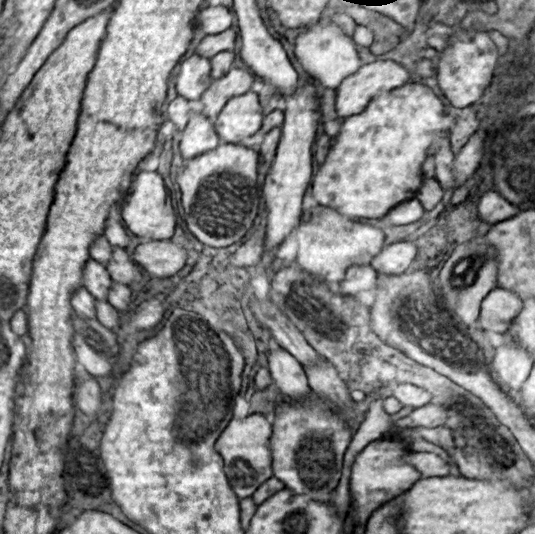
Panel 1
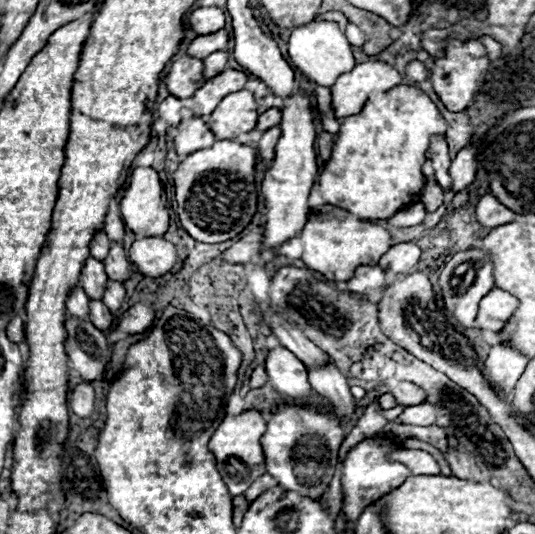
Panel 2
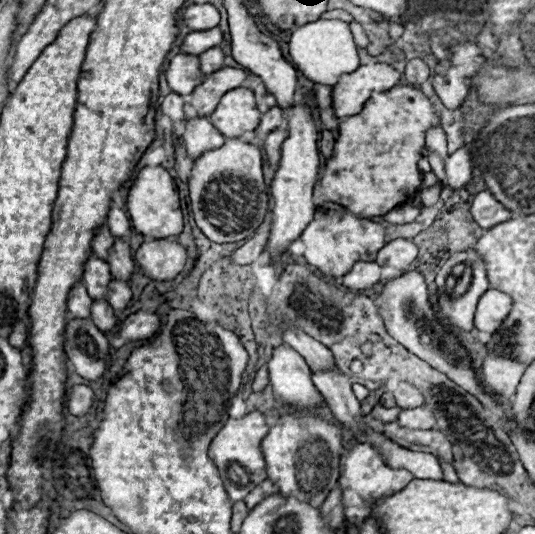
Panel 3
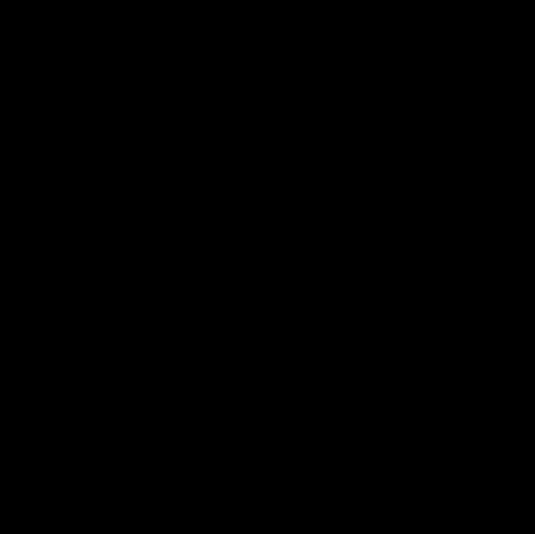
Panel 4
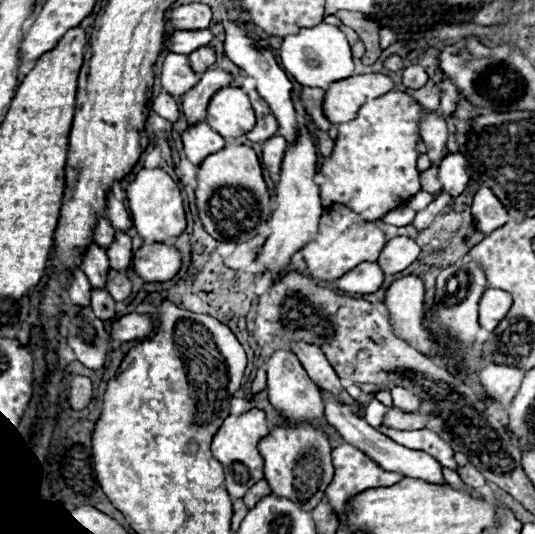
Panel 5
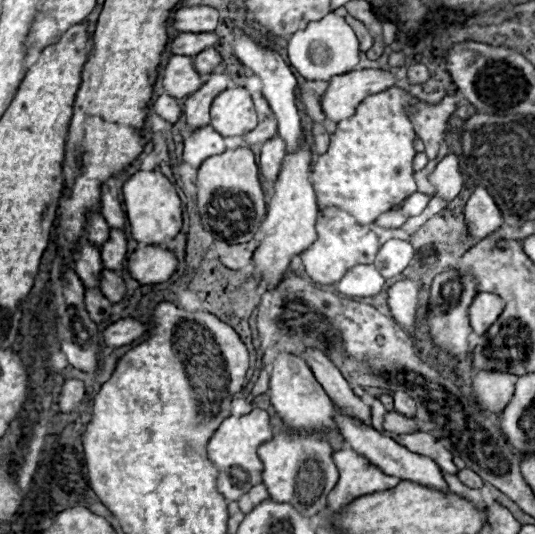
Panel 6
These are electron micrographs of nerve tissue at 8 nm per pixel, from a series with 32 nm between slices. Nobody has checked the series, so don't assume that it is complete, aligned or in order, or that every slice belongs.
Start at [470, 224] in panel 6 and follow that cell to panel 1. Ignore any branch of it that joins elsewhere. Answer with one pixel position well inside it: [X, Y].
[494, 208]

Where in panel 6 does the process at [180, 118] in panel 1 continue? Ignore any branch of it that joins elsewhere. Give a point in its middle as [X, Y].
[167, 107]

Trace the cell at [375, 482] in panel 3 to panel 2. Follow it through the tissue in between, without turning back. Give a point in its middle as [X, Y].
[367, 473]

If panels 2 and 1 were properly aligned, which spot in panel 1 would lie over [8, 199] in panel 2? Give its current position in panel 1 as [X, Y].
[2, 203]

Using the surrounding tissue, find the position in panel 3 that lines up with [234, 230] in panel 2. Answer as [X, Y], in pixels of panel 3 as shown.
[248, 229]

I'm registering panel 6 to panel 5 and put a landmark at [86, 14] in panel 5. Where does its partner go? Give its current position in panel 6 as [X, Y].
[89, 10]

